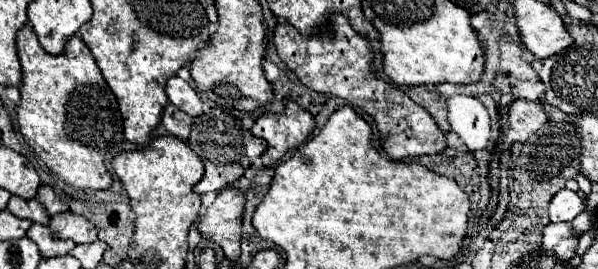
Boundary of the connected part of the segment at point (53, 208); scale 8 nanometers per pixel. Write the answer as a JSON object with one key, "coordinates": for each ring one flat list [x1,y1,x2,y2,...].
{"coordinates":[[43,184,43,186,39,186,37,200,39,200,41,204,45,204,45,208,47,208,49,216,53,216,53,214,59,214,59,212,65,212,65,210,67,210,67,204,59,200,59,196,53,192,53,188,51,188,51,186,45,186,45,184]]}

